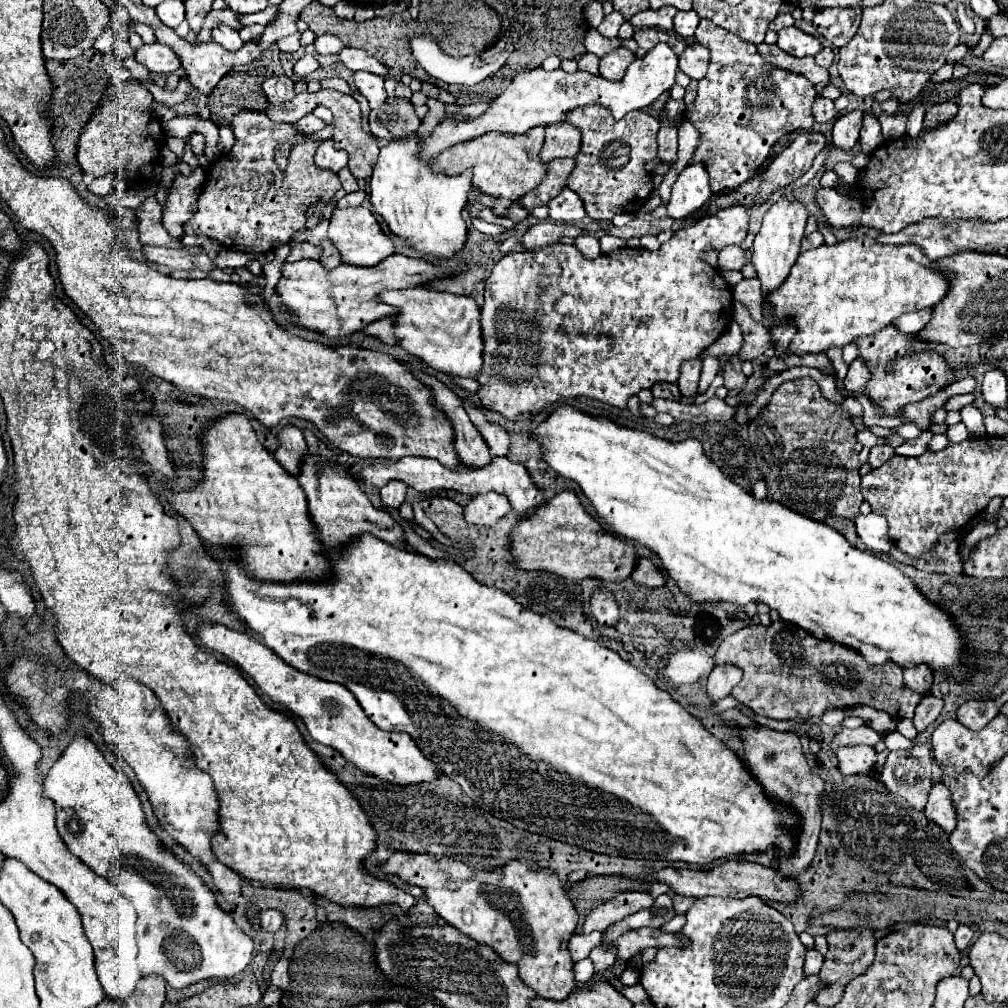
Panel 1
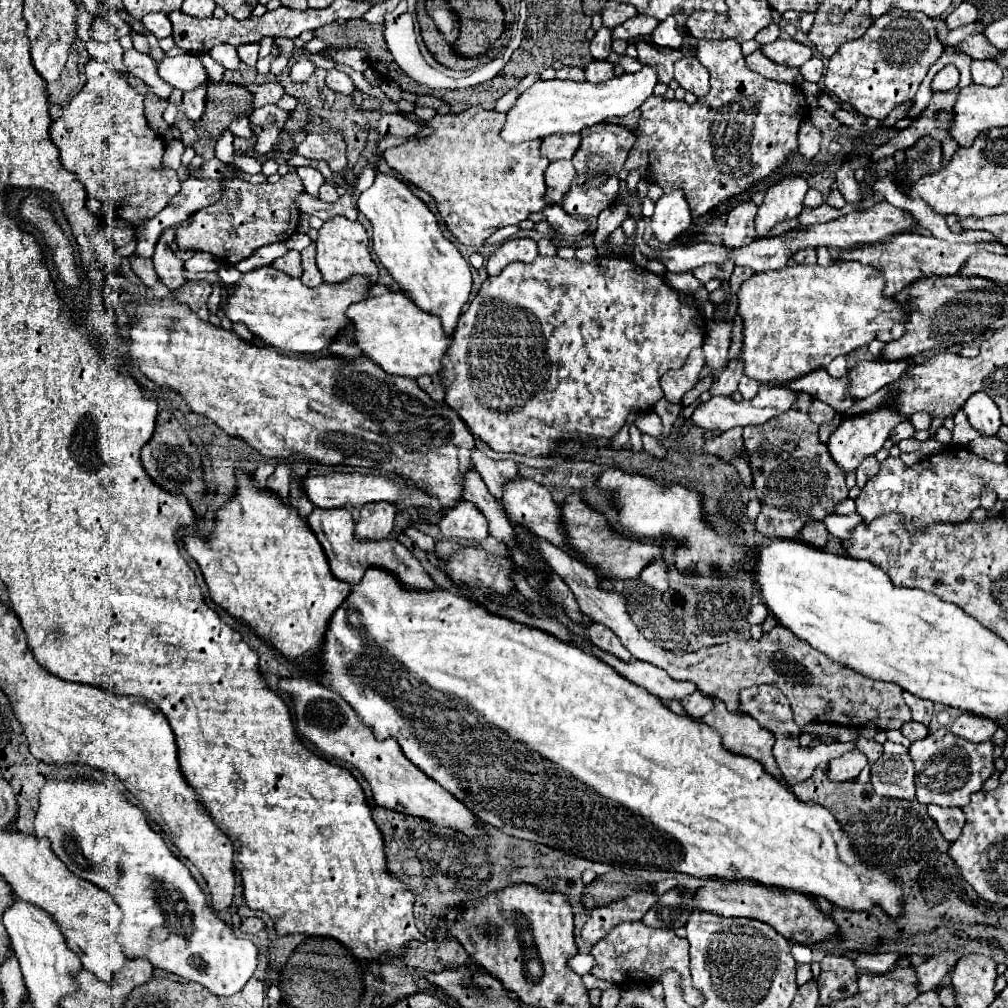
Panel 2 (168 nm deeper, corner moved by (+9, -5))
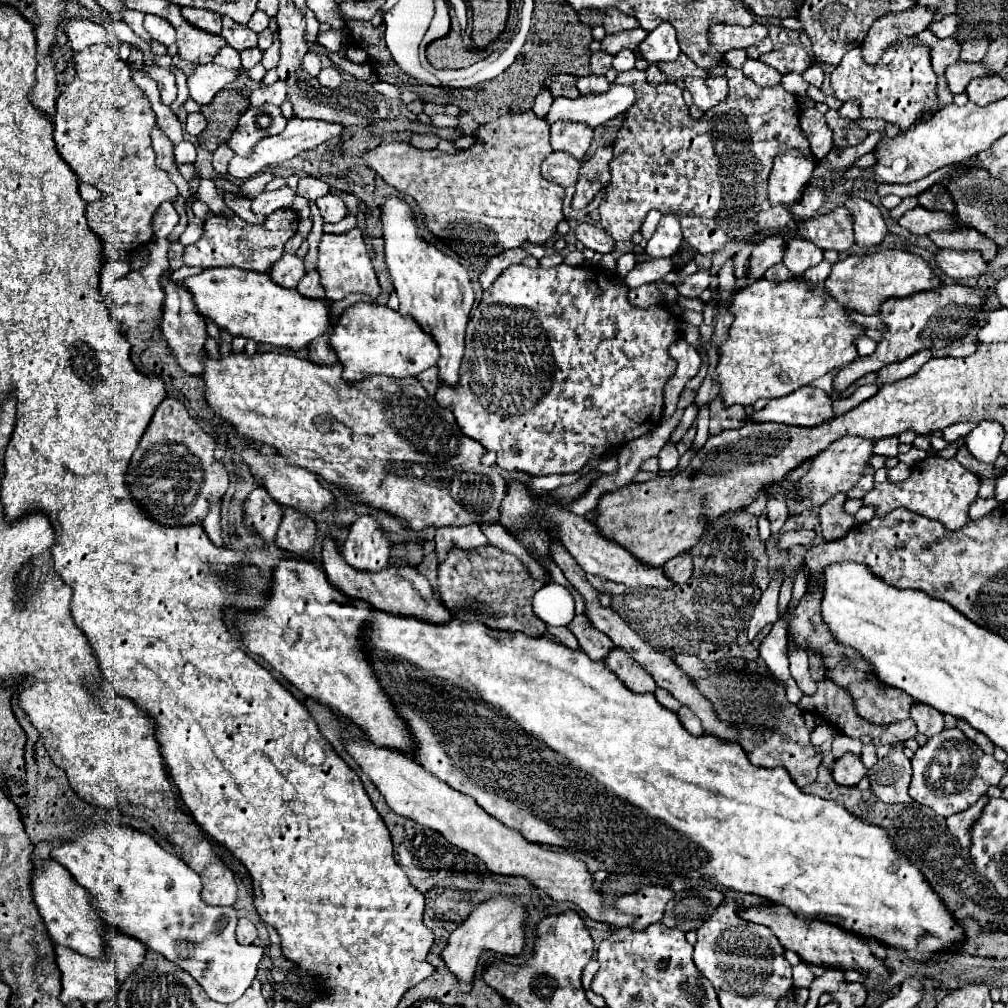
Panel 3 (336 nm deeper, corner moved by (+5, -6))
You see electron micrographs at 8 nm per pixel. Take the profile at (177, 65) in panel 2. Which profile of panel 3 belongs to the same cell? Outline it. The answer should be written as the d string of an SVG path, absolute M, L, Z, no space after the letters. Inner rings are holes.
M201 64L197 66L197 70L187 78L187 86L189 86L189 96L199 104L209 104L213 100L213 96L227 88L235 78L241 76L241 70L227 70L223 66L217 64Z

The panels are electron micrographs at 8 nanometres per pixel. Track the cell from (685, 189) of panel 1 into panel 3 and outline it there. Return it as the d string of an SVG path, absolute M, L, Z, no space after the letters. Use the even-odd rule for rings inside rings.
M667 214L661 218L653 238L647 242L645 252L651 258L669 258L679 252L681 242L683 242L683 236L681 236L679 218L675 214Z

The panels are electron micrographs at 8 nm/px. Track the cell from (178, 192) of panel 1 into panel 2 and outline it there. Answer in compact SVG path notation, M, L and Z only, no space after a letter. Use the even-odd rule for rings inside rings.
M169 227L161 233L161 237L155 245L155 255L153 255L155 273L159 275L161 283L165 283L169 289L175 289L175 287L179 287L187 281L181 273L183 271L183 261L179 257L175 257L175 253L171 251L173 241L175 241L175 229Z

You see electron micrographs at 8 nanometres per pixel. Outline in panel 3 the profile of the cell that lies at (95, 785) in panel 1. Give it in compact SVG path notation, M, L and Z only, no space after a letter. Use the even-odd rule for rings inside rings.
M109 824L83 830L53 852L79 886L91 896L91 906L107 920L163 954L189 972L215 1002L235 1002L257 976L263 948L241 946L235 940L237 912L231 906L209 906L201 900L201 878L175 854L165 852L149 834Z

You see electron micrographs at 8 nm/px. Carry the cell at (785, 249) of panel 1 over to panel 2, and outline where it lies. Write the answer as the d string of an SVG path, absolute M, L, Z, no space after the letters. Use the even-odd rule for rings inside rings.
M783 179L769 187L755 217L757 237L769 235L777 223L795 219L803 209L803 199L809 191L805 179Z

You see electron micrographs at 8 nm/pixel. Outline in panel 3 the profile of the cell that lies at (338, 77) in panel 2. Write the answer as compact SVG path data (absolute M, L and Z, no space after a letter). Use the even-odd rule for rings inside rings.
M323 68L321 74L317 76L319 84L325 86L325 88L337 88L341 84L341 72L337 68Z

